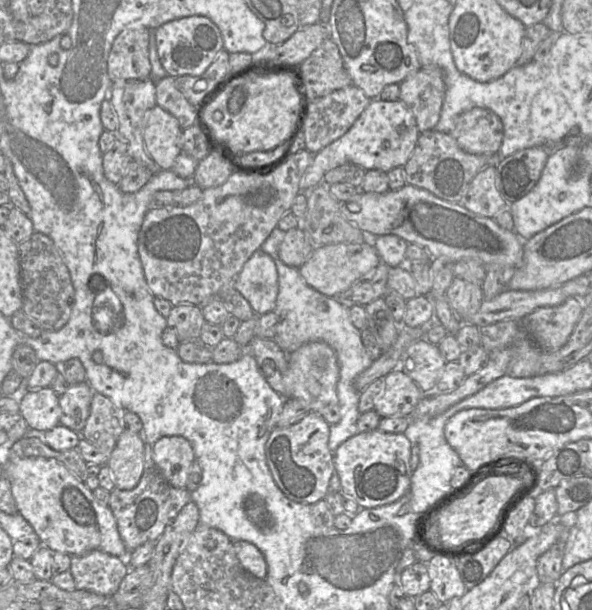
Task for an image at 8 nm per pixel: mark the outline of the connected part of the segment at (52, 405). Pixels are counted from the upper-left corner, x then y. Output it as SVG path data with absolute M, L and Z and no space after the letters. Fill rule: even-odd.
M52 388L31 389L17 395L20 398L19 413L26 421L29 429L46 432L60 424L61 409L59 406L59 395Z

